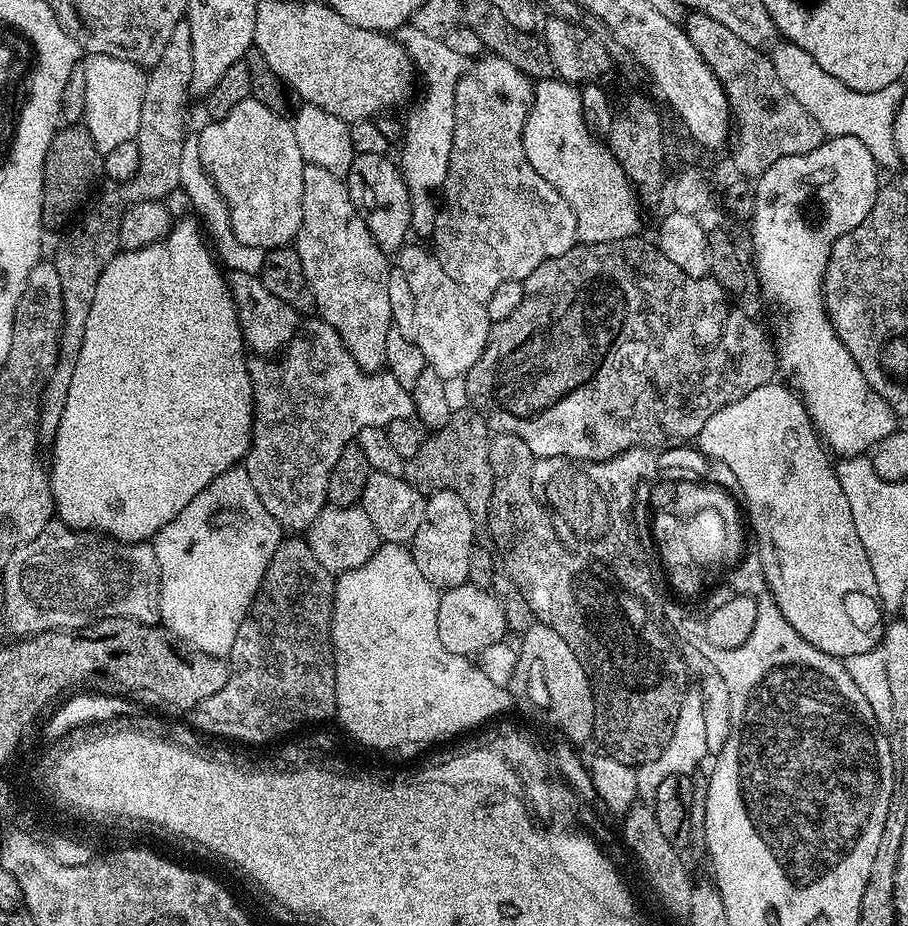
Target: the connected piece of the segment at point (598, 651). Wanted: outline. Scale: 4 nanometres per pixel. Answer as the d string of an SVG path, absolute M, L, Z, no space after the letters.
M509 432L493 435L490 446L490 474L494 474L494 492L488 506L488 531L491 547L510 574L514 586L526 598L533 617L539 623L550 626L554 634L566 641L574 650L574 658L582 662L594 698L594 736L605 753L633 766L654 762L664 751L678 719L682 700L690 689L688 668L684 660L672 649L672 644L660 633L654 621L648 620L645 601L620 588L611 590L585 564L566 550L556 536L557 527L547 508L543 508L532 489L532 465L534 457L530 446Z

